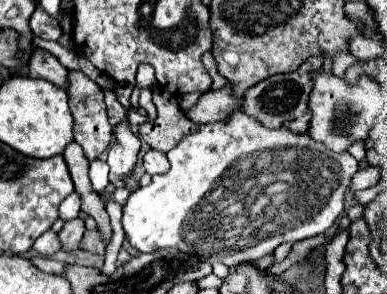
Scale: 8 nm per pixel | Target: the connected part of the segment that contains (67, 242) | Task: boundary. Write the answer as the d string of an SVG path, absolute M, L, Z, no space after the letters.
M75 218L75 220L65 222L63 230L59 232L59 238L61 238L61 246L63 246L63 250L67 250L67 252L69 252L69 250L77 250L83 234L85 234L85 224L83 224L81 218Z

